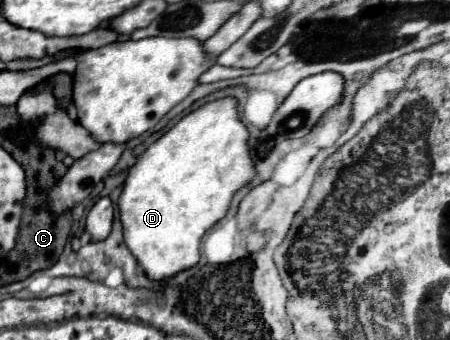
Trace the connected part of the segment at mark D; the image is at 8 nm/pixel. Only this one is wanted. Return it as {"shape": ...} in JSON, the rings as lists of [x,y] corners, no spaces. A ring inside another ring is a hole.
{"shape":[[[226,96],[206,102],[186,114],[136,158],[136,164],[128,170],[128,178],[118,198],[118,208],[124,226],[124,242],[148,278],[164,280],[198,264],[204,232],[226,216],[232,196],[256,176],[248,136],[248,128],[238,118],[238,100],[234,96]]]}

